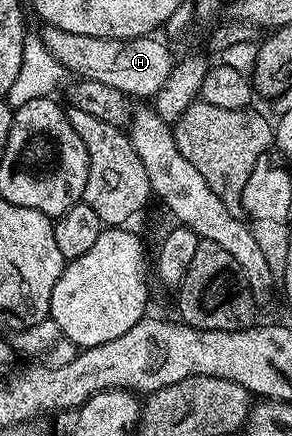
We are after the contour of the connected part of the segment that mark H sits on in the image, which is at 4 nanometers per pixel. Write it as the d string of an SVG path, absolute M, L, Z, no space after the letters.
M44 25L41 30L43 43L45 48L49 48L49 52L53 52L53 56L57 56L57 60L61 60L61 64L67 69L68 75L74 76L76 79L88 78L89 80L97 80L101 84L109 84L109 88L117 88L117 92L126 94L132 100L151 100L163 84L169 79L169 74L176 68L177 58L171 55L171 50L163 42L158 42L158 37L148 36L146 38L105 38L103 36L77 36L75 32L65 32L56 26Z

